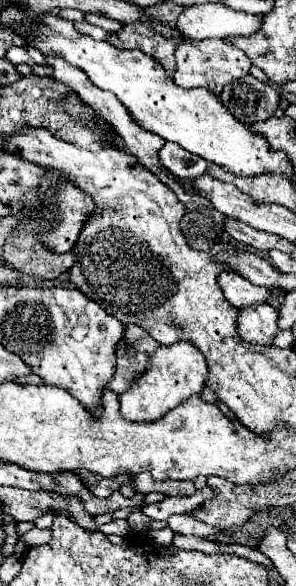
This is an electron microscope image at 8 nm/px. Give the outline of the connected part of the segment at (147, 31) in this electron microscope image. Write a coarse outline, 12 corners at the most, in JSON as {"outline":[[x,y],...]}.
{"outline":[[124,24],[110,42],[142,50],[172,76],[176,40],[164,40],[148,24]]}

